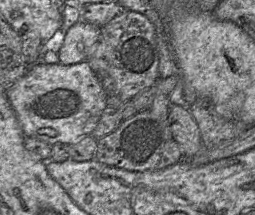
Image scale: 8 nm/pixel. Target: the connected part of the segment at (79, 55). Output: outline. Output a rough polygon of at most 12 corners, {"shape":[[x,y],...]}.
{"shape":[[72,25],[57,53],[59,63],[85,61],[101,27]]}

